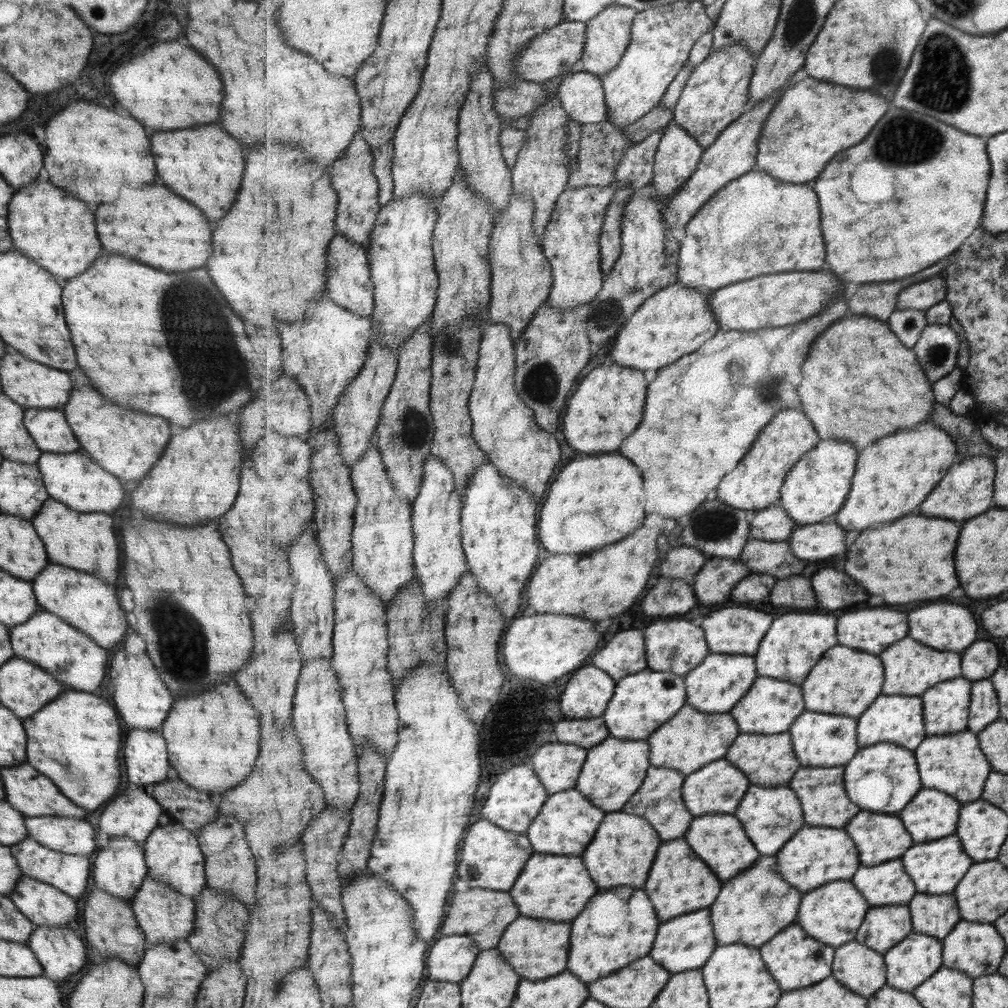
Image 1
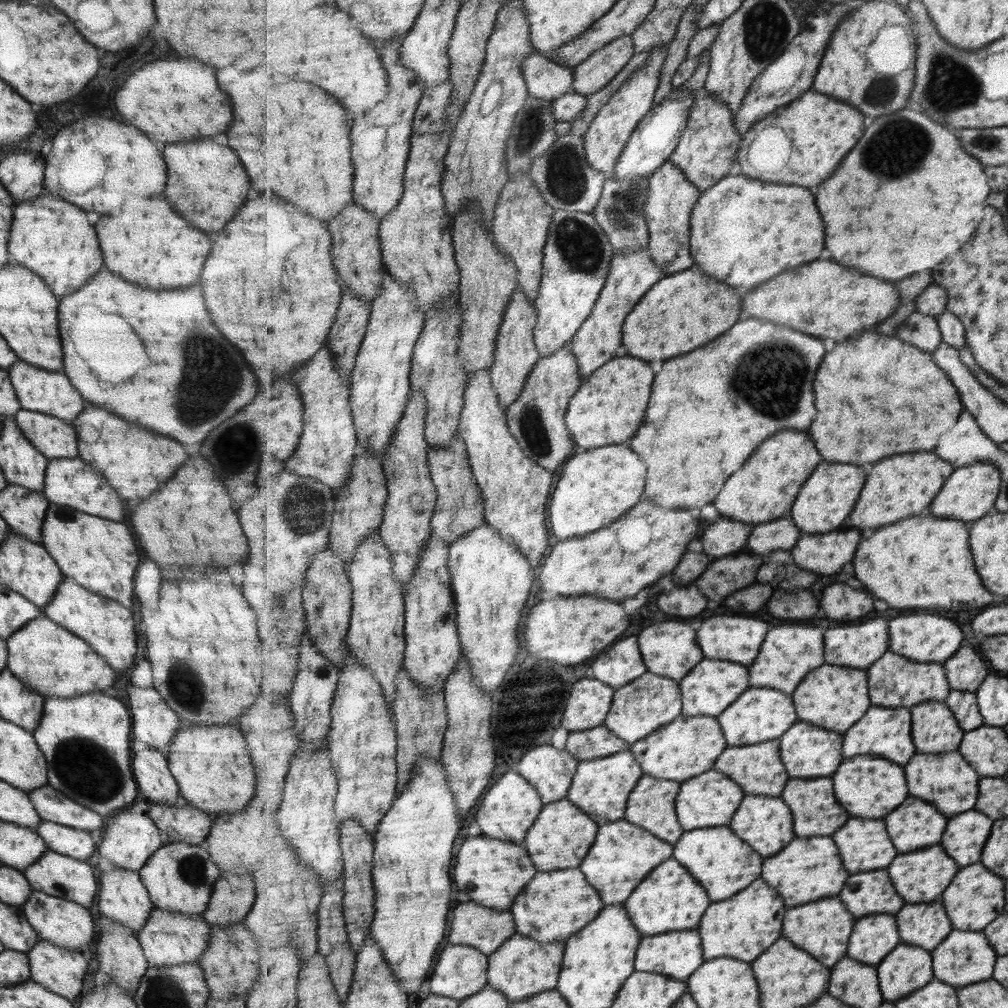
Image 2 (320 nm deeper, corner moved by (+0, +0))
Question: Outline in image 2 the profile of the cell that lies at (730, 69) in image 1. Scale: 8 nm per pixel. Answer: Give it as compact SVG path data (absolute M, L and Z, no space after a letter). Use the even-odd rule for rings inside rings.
M702 91L696 97L690 112L687 129L681 137L670 161L676 164L687 175L687 178L705 191L715 186L722 178L729 174L738 154L742 138L734 125L733 111L726 102L716 98L708 91Z

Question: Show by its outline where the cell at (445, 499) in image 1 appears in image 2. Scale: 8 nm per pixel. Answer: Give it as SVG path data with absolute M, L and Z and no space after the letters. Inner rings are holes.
M432 533L418 569L405 590L406 653L404 668L420 688L442 688L464 656L457 626L456 598L449 574L450 545Z

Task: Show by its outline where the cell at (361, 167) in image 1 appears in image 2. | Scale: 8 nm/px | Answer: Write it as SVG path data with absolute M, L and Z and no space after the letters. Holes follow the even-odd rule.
M354 199L354 202L350 202L338 216L333 218L329 230L333 239L332 254L341 285L352 288L361 300L372 303L384 288L386 273L380 247L380 221L372 212L356 204Z

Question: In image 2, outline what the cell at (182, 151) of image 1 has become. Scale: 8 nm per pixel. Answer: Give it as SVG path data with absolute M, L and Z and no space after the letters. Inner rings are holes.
M209 140L167 144L163 150L163 160L167 164L167 186L163 190L163 198L183 220L199 230L219 232L243 206L249 182L243 178L241 162L227 146L219 146ZM187 194L193 196L193 204L185 202Z

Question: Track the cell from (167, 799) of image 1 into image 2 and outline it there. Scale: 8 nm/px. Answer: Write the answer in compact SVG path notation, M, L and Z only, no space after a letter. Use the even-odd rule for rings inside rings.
M151 803L146 815L170 843L204 846L212 826L212 817L191 806L166 806Z

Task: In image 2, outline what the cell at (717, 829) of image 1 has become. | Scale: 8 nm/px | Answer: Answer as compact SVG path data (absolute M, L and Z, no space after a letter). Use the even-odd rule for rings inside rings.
M729 826L685 832L685 838L681 838L681 842L675 844L673 856L685 868L689 868L689 872L701 882L701 886L705 886L705 890L709 890L709 898L713 898L713 902L727 900L737 892L745 890L751 882L755 882L761 876L765 860L747 842L743 842Z

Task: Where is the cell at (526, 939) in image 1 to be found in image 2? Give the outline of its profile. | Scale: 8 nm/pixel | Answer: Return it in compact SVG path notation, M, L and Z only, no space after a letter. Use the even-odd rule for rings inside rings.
M517 932L496 953L488 956L488 984L502 992L511 1003L528 1000L546 990L555 990L560 981L565 950L565 942L541 944Z

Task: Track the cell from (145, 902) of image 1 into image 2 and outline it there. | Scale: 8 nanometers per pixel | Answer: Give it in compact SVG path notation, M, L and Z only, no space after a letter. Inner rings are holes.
M153 908L147 922L135 935L148 968L154 970L185 963L198 964L199 957L209 945L210 933L211 928L200 915L171 914L167 910Z

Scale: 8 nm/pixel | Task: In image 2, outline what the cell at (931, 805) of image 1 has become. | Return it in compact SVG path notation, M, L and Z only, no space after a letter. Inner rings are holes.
M913 796L905 800L905 806L899 806L893 814L889 814L885 822L899 852L939 844L949 824L935 806Z

